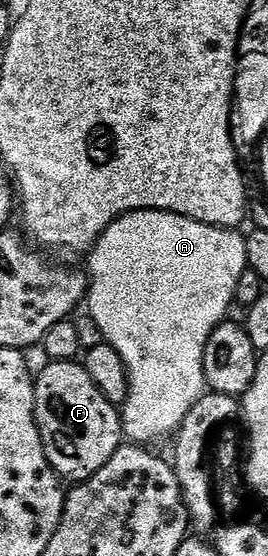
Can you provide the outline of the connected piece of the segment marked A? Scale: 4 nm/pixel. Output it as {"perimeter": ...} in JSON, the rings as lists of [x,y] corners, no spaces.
{"perimeter":[[[144,208],[142,212],[127,212],[115,222],[111,222],[111,226],[107,226],[105,233],[93,245],[87,259],[89,259],[87,315],[95,318],[95,326],[103,330],[105,343],[116,350],[119,358],[123,358],[129,375],[129,393],[120,409],[124,435],[134,444],[153,446],[156,440],[161,440],[164,436],[172,437],[176,433],[183,418],[187,418],[187,410],[191,410],[191,406],[195,406],[195,402],[199,402],[199,398],[207,391],[203,370],[203,350],[207,350],[207,338],[211,338],[211,334],[218,326],[226,323],[228,316],[225,315],[228,314],[229,307],[234,307],[235,286],[239,286],[239,274],[243,274],[249,266],[245,236],[232,228],[220,228],[203,222],[195,222],[191,218],[181,216],[178,212],[160,212]]]}

